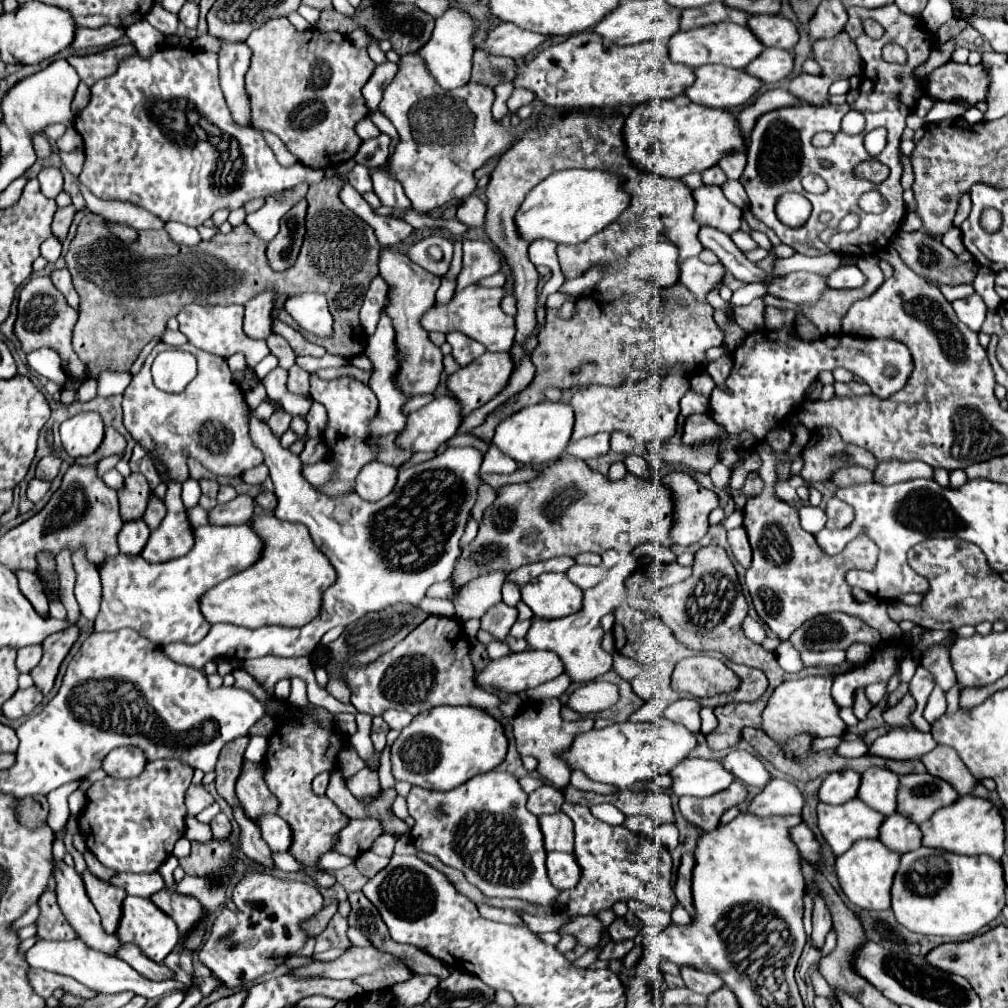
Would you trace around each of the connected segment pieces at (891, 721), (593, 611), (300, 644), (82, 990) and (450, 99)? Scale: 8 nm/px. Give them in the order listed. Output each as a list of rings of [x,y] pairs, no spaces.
[[[907,693],[893,709],[883,713],[883,719],[891,727],[911,727],[911,713],[915,709],[915,699]]]
[[[652,543],[642,544],[627,555],[625,565],[615,565],[615,567],[607,569],[601,583],[583,593],[583,609],[579,613],[567,615],[563,619],[553,619],[553,621],[533,619],[533,625],[525,637],[529,643],[529,649],[557,653],[565,665],[565,675],[569,675],[573,683],[593,681],[595,677],[609,671],[613,659],[611,659],[611,653],[601,649],[603,629],[601,629],[599,621],[603,615],[611,613],[623,601],[623,579],[638,568],[638,561],[643,555],[650,556],[652,554],[653,547]]]
[[[251,413],[251,437],[255,445],[263,451],[265,455],[265,465],[269,467],[269,477],[273,479],[275,485],[275,495],[277,495],[277,509],[275,517],[283,521],[293,521],[301,523],[307,527],[315,547],[333,563],[333,569],[337,573],[335,583],[323,593],[323,603],[319,609],[319,615],[309,621],[303,627],[281,627],[281,625],[269,625],[269,627],[259,627],[259,629],[245,629],[245,627],[235,627],[235,625],[225,625],[217,623],[211,625],[209,633],[195,645],[187,643],[169,643],[165,655],[173,659],[175,663],[203,669],[205,663],[215,661],[219,657],[227,659],[253,659],[253,657],[263,657],[263,655],[273,655],[273,657],[299,657],[299,655],[311,655],[321,637],[337,627],[337,625],[347,625],[355,623],[355,619],[361,619],[361,615],[381,611],[383,607],[391,607],[395,603],[411,603],[417,605],[423,597],[425,591],[437,583],[437,581],[447,581],[453,573],[455,561],[459,557],[459,539],[463,535],[465,523],[469,519],[469,511],[475,505],[477,499],[477,485],[481,483],[477,473],[481,467],[481,453],[473,447],[449,447],[443,455],[437,455],[425,463],[413,465],[407,471],[399,473],[397,485],[391,491],[391,495],[367,503],[361,499],[355,491],[351,495],[343,495],[343,499],[327,499],[327,495],[319,495],[315,487],[303,477],[303,463],[299,455],[283,449],[279,445],[279,439],[273,437],[269,431],[267,423],[259,421]]]
[[[35,967],[27,969],[27,981],[31,983],[33,991],[37,995],[41,995],[43,999],[51,997],[51,993],[55,989],[63,989],[65,993],[73,993],[73,995],[79,995],[79,997],[85,997],[85,999],[97,995],[95,991],[89,991],[87,987],[83,987],[81,983],[77,983],[71,977],[57,975],[57,973],[51,973],[51,971],[43,971],[43,969],[35,969]]]
[[[405,55],[399,73],[383,93],[379,111],[399,131],[399,145],[387,163],[389,173],[403,185],[411,205],[421,213],[431,213],[453,197],[469,197],[475,187],[475,171],[491,157],[505,153],[519,139],[491,115],[493,89],[467,83],[459,89],[441,89],[427,73],[417,55]]]

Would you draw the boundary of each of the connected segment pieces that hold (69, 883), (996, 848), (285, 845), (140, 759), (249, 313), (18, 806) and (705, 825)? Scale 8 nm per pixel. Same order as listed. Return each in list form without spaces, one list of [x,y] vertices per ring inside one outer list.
[[[51,859],[51,865],[53,865],[53,877],[55,877],[55,891],[57,891],[57,903],[63,911],[63,915],[67,917],[69,925],[75,929],[75,933],[93,949],[97,951],[103,951],[103,953],[109,953],[113,955],[115,949],[121,945],[119,939],[115,935],[107,935],[103,929],[101,929],[101,921],[99,921],[99,913],[95,911],[91,899],[87,897],[87,891],[83,887],[83,879],[81,875],[75,871],[75,867],[69,867],[65,861],[55,861]]]
[[[975,795],[959,797],[955,803],[941,807],[931,819],[927,819],[927,823],[921,823],[919,829],[923,833],[923,847],[943,849],[957,855],[991,855],[993,859],[1001,859],[1003,855],[1003,817],[991,801]]]
[[[263,815],[263,819],[257,819],[257,825],[263,833],[263,839],[273,851],[287,851],[291,845],[291,829],[289,825],[275,817],[275,815]]]
[[[119,747],[115,751],[111,751],[107,755],[107,759],[103,759],[103,771],[109,777],[119,777],[119,779],[131,779],[137,777],[143,767],[145,767],[145,757],[141,751],[137,751],[135,747]]]
[[[265,291],[245,305],[243,331],[251,339],[267,339],[271,335],[271,307],[275,293]]]
[[[43,795],[27,797],[27,799],[17,799],[13,803],[13,813],[17,817],[17,823],[27,827],[29,831],[35,831],[37,827],[47,825],[49,817],[49,801]]]
[[[735,779],[731,787],[727,787],[727,791],[719,791],[711,797],[681,797],[679,809],[685,815],[685,819],[691,821],[695,827],[701,827],[703,831],[713,831],[719,825],[721,815],[727,809],[743,803],[745,799],[745,785],[739,779]]]

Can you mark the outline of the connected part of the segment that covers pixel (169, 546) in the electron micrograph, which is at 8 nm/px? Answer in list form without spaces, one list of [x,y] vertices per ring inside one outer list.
[[[163,483],[167,485],[167,495],[163,499],[167,505],[167,515],[159,529],[151,531],[147,547],[141,551],[141,557],[149,563],[165,563],[183,557],[193,547],[193,527],[181,503],[181,483]]]

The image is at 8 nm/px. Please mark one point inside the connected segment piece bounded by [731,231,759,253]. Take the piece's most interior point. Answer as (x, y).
(744, 241)

